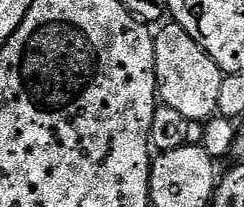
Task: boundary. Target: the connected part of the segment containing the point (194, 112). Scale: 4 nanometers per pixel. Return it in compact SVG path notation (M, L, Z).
M167 23L160 33L154 34L155 38L155 84L157 86L157 97L160 102L163 101L175 113L183 116L184 122L202 121L206 122L218 114L217 99L221 96L221 83L225 76L219 65L208 53L200 47L195 40L188 35L180 26L174 23Z

